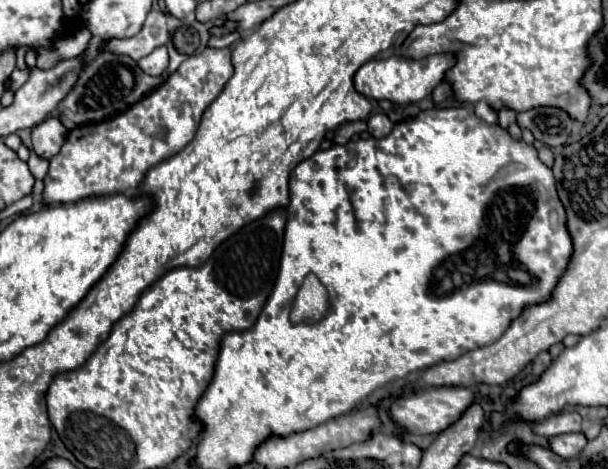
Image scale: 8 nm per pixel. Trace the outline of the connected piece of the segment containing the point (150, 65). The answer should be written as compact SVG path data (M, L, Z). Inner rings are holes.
M157 47L151 55L139 59L137 65L139 65L139 67L143 69L143 73L147 73L147 75L155 75L155 77L163 75L163 71L165 71L167 65L169 65L167 47Z

